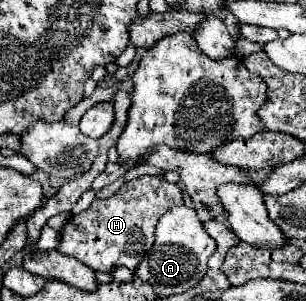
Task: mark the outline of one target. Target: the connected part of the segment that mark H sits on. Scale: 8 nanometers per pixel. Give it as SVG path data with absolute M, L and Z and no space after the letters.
M142 175L124 183L116 195L94 199L84 213L74 215L60 231L58 251L62 255L76 257L84 265L102 273L112 273L116 267L136 269L142 255L154 243L158 219L176 205L182 205L182 189L176 183L168 183L162 177Z

